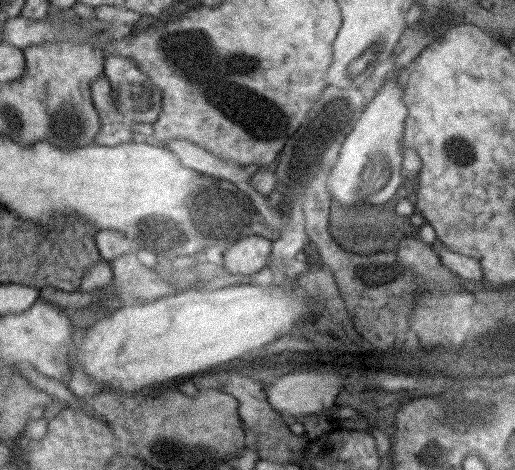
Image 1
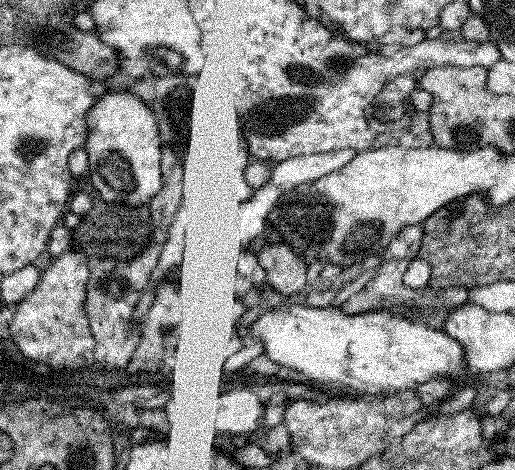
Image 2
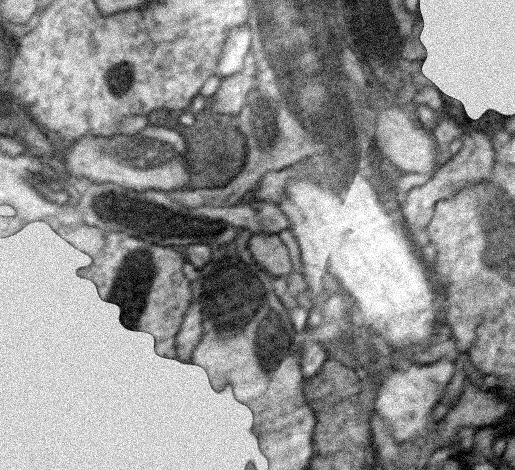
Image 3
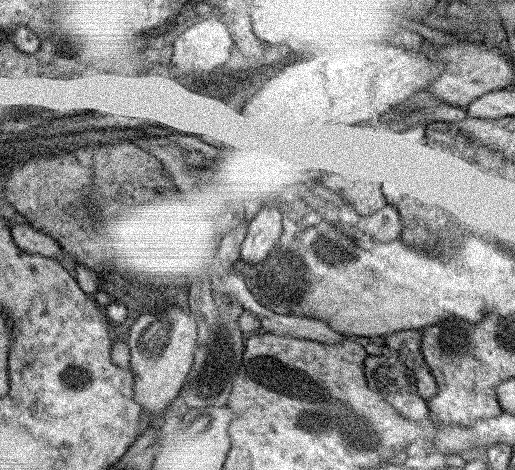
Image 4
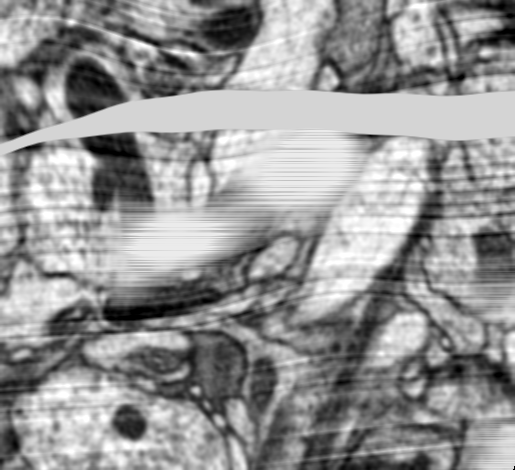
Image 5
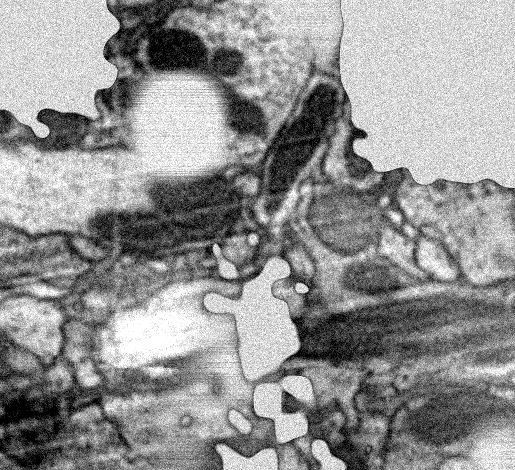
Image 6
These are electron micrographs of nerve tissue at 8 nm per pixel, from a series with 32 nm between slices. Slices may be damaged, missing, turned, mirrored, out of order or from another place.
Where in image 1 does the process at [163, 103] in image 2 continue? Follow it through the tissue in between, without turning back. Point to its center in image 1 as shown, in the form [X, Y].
[332, 118]

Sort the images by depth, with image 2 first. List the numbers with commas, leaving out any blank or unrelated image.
2, 4, 1, 5, 3, 6

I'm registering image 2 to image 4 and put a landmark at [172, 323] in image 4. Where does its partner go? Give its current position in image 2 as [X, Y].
[134, 182]

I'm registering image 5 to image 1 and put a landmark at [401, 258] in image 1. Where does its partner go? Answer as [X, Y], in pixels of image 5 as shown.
[245, 404]

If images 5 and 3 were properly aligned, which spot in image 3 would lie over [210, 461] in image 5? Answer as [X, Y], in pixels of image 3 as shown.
[202, 45]

